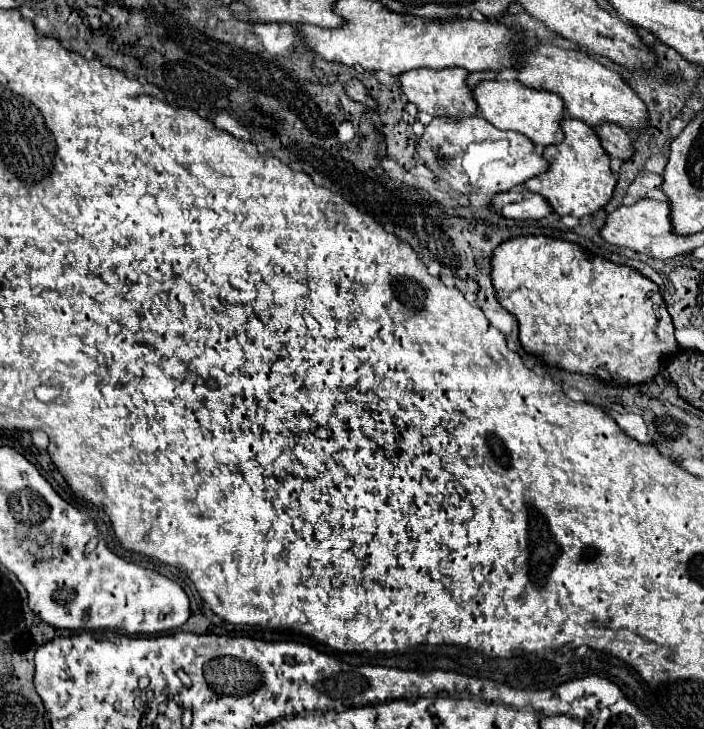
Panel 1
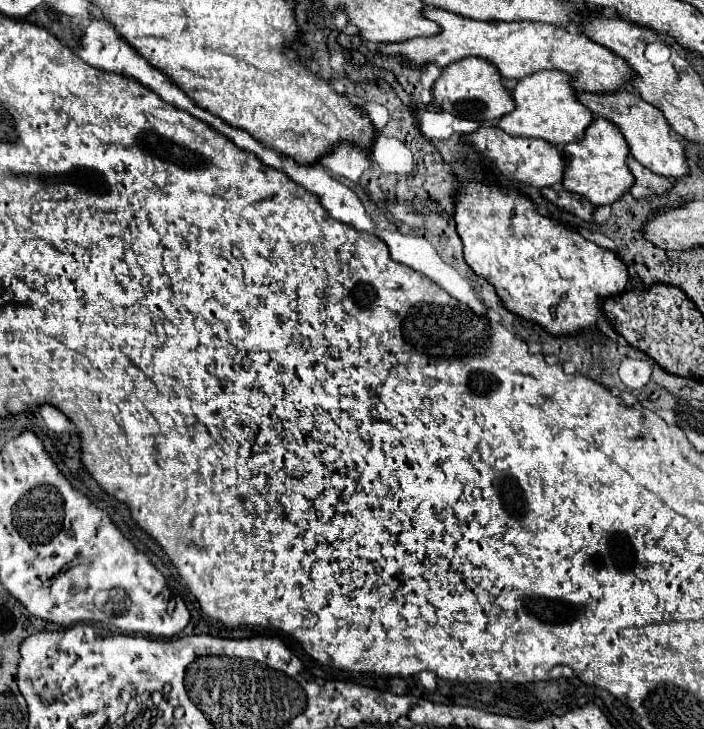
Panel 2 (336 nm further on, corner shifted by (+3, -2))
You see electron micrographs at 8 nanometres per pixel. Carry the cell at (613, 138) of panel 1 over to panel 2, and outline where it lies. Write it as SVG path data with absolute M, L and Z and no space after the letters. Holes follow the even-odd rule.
M631 155L627 159L627 165L635 177L635 183L631 185L629 193L635 197L635 199L643 199L643 197L649 197L649 195L655 195L655 193L665 193L673 187L673 183L667 179L667 177L661 177L649 169L645 169L639 161L635 161Z

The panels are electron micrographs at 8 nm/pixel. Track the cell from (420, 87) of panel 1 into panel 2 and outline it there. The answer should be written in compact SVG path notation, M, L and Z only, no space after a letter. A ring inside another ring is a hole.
M467 57L463 61L455 61L443 67L441 75L433 85L433 99L435 103L441 105L443 111L479 123L501 119L503 115L511 113L515 107L511 93L501 83L501 75L495 71L495 67L489 61L481 57Z

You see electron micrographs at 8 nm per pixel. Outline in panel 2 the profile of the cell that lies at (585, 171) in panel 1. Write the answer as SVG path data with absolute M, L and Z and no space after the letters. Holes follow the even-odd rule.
M597 117L585 131L585 137L575 143L567 143L563 147L563 155L567 159L563 187L569 193L579 193L587 197L595 207L615 203L633 183L633 175L627 167L629 147L621 131L607 119Z

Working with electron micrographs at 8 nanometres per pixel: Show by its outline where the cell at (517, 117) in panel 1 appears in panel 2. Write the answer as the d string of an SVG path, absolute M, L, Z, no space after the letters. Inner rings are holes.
M539 71L527 75L517 83L511 95L515 109L499 119L499 127L515 137L539 137L553 145L565 145L583 139L585 129L593 121L591 111L577 101L575 91L567 83L567 75L559 71Z

